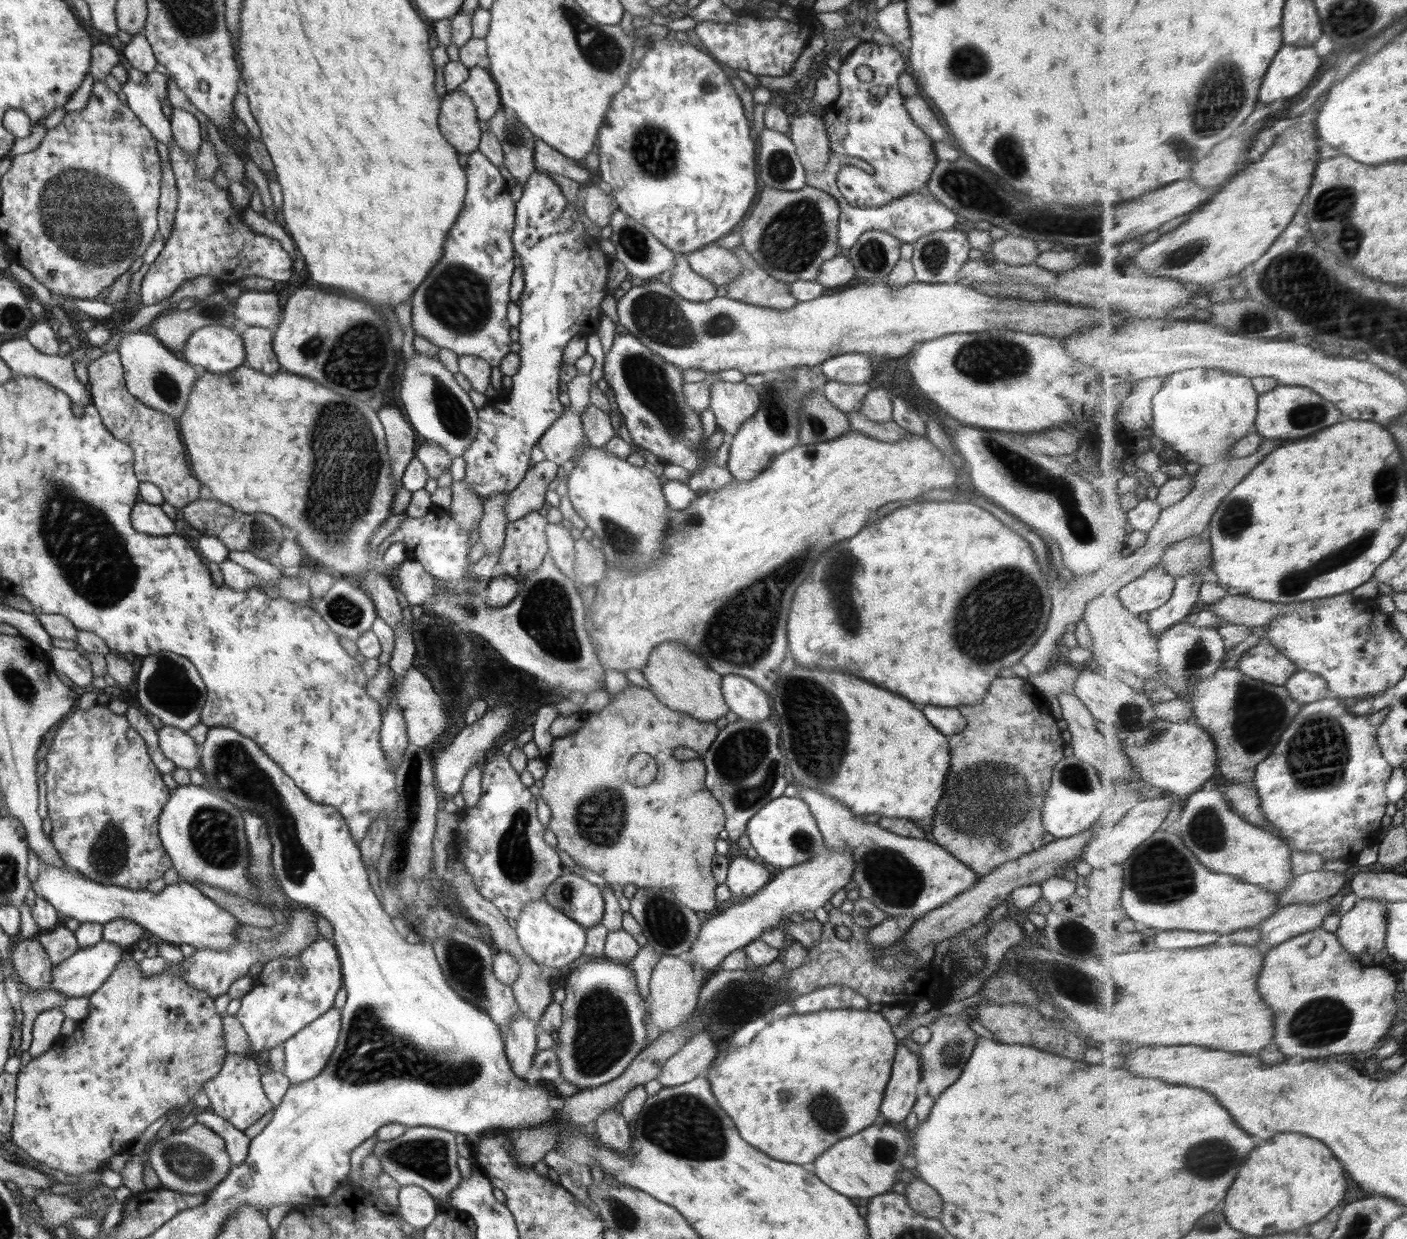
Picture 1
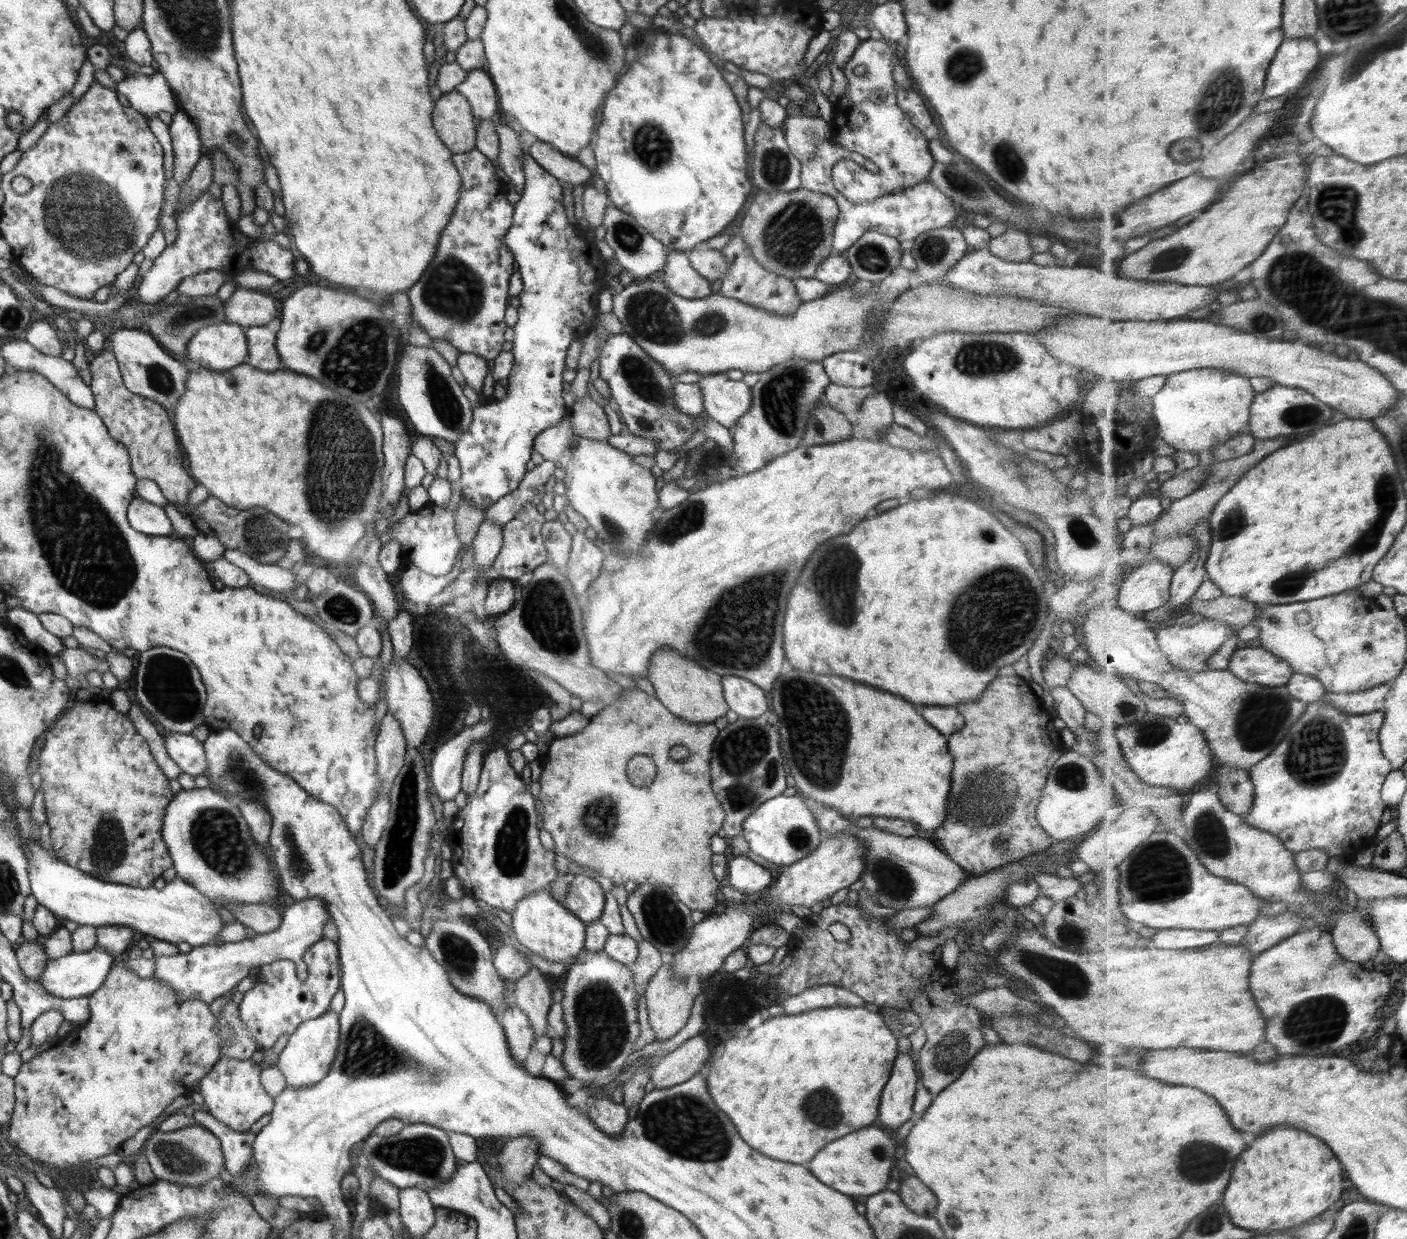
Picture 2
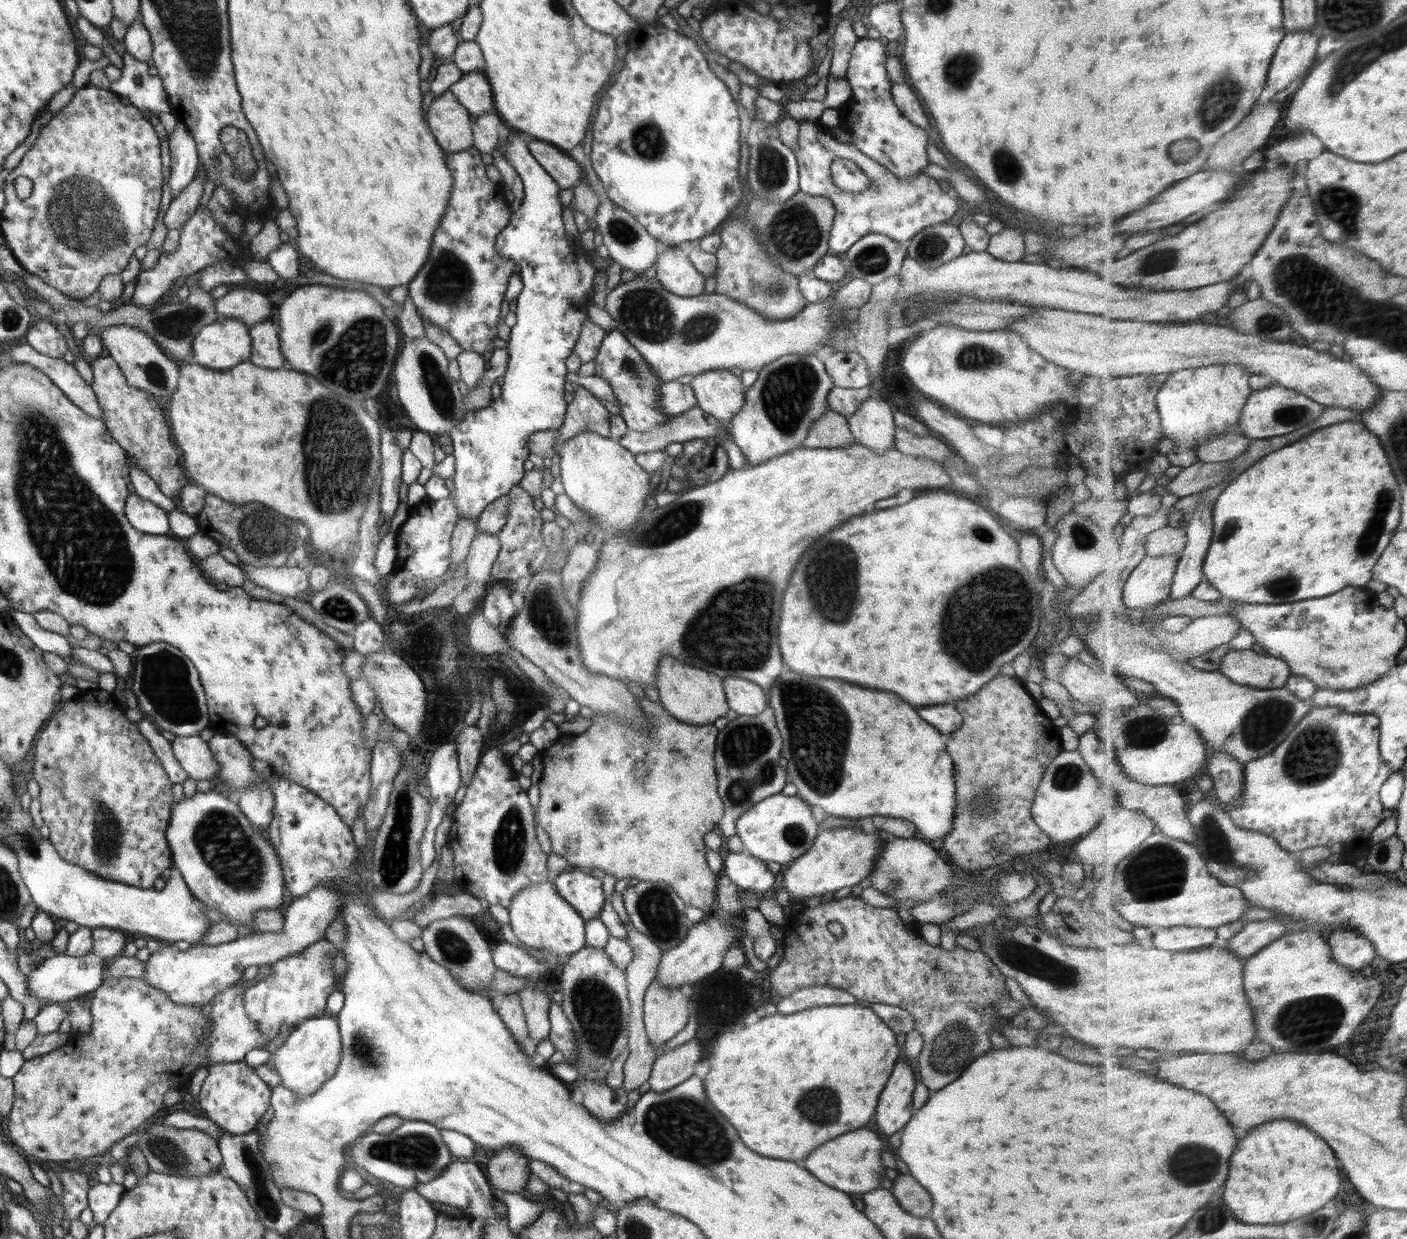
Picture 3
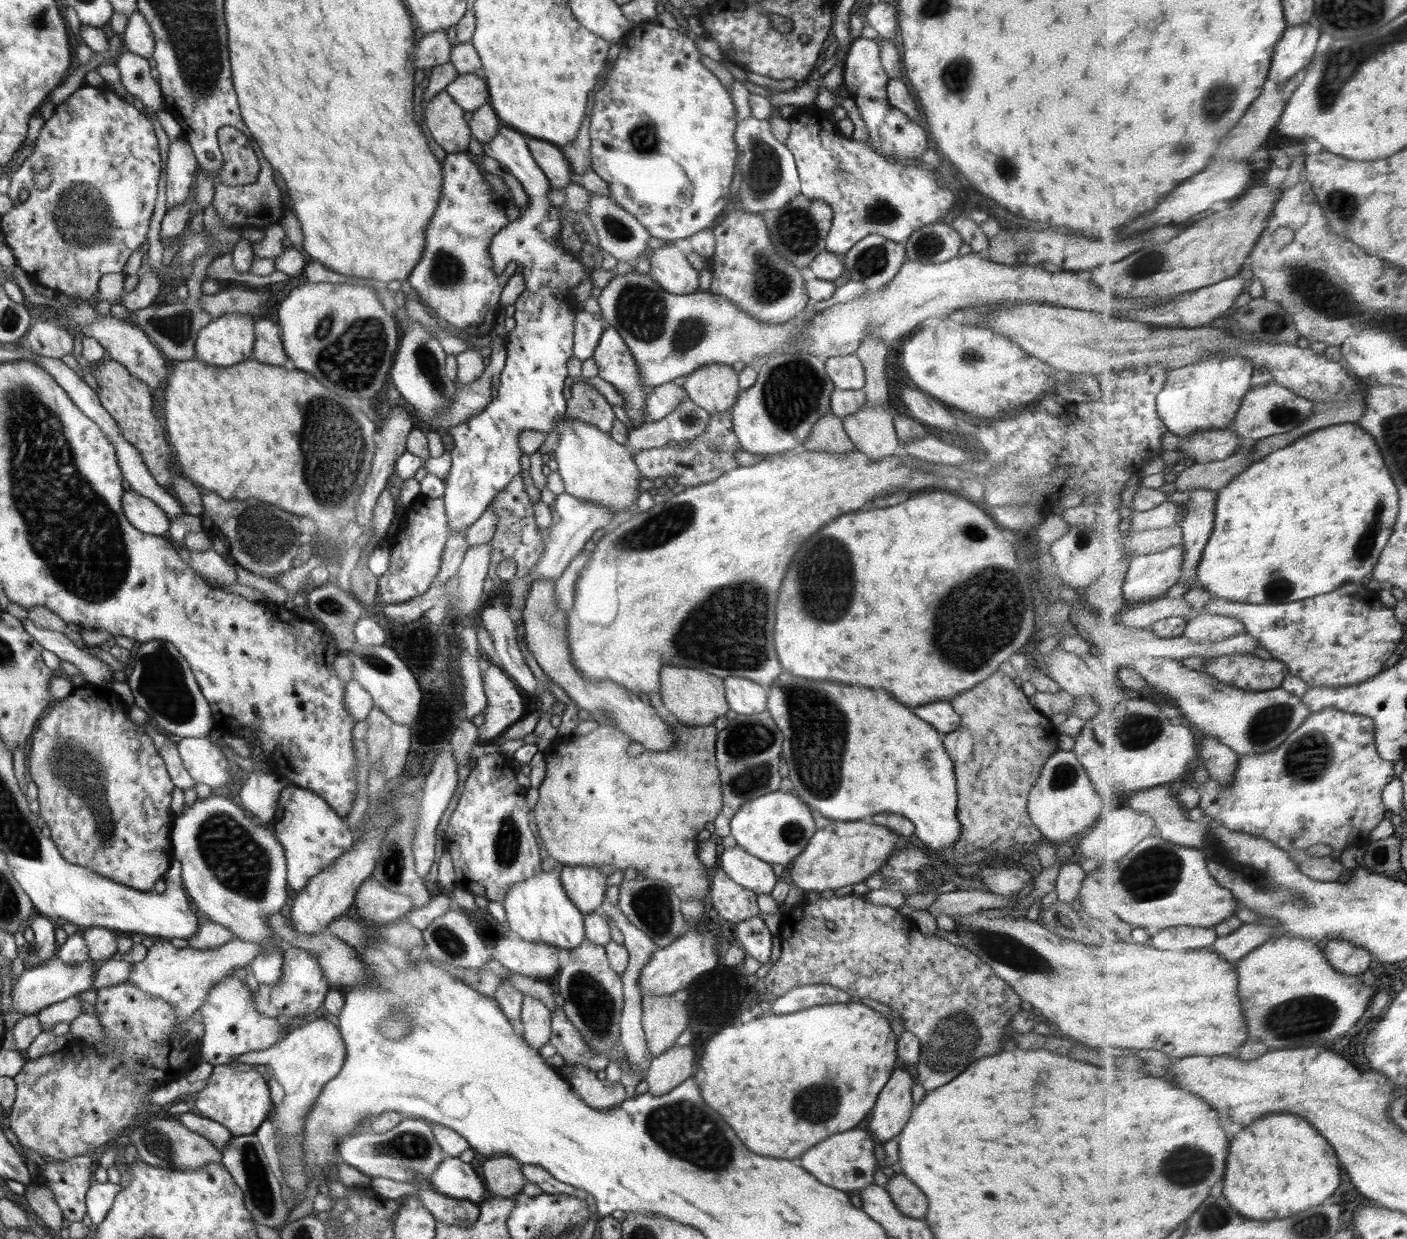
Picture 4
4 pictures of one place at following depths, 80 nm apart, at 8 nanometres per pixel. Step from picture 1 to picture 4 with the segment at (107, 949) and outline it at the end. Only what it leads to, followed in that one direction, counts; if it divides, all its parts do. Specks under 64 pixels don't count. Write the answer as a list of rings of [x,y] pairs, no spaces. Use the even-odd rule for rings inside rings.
[[[54,956],[50,960],[38,962],[38,966],[26,969],[18,976],[16,984],[13,985],[11,996],[15,1010],[26,1016],[36,1015],[51,1004],[77,996],[80,992],[92,990],[94,975],[94,962],[90,958],[79,963],[67,963]]]

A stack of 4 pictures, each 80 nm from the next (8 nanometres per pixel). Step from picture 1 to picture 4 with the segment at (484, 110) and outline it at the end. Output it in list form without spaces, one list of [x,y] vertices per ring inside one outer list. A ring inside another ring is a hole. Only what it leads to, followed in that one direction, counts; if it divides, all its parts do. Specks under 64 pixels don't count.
[[[475,74],[457,75],[452,83],[448,83],[444,91],[457,106],[472,113],[489,102],[486,83]]]

